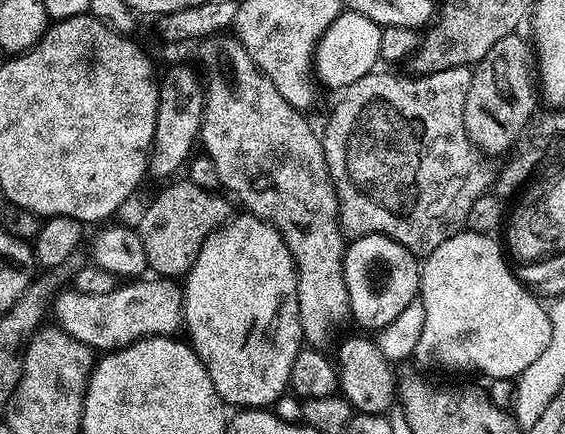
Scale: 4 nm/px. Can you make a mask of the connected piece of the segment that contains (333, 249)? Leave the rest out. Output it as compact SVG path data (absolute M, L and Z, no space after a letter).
M217 34L215 36L205 36L203 40L195 45L196 56L200 59L200 64L204 67L202 71L202 87L204 90L204 117L200 123L199 143L204 144L203 151L212 160L217 170L217 178L221 185L229 188L227 191L233 197L244 203L243 211L245 213L257 216L260 220L265 220L270 226L274 226L274 230L278 230L278 234L282 234L282 238L286 242L286 246L290 250L292 260L296 264L296 293L298 294L298 318L302 322L302 330L304 331L304 339L313 348L323 349L324 343L328 340L328 335L332 332L332 326L339 322L343 316L349 315L348 307L348 291L346 290L346 278L344 277L344 249L346 247L346 237L344 229L340 227L340 203L336 197L334 190L334 182L332 175L328 169L326 162L326 154L324 153L324 141L321 133L312 129L312 124L307 120L305 113L299 108L290 106L290 102L286 102L286 98L282 98L282 94L278 94L278 90L274 86L274 82L270 82L270 78L266 78L266 74L254 62L254 58L250 58L250 54L242 46L242 42L237 40L232 34Z

